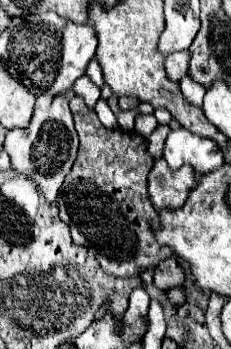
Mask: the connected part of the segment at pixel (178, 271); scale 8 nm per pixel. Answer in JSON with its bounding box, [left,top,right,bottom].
[155,256,185,290]

